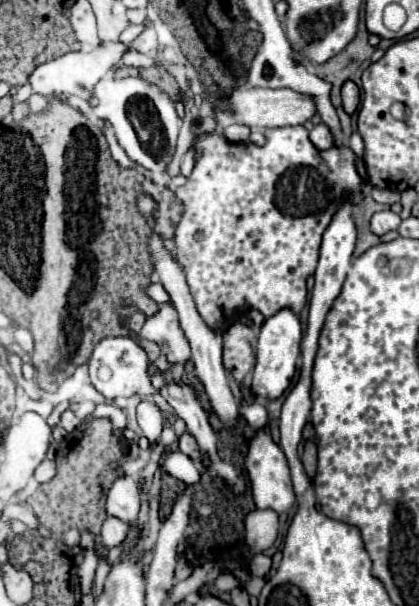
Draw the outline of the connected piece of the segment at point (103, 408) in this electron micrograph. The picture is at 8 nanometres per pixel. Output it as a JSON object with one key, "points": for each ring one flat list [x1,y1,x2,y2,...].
{"points":[[98,404,94,410,94,416,106,416,114,424,114,428,118,428,118,430,126,428,124,412,122,412,122,408,118,408,114,404]]}

